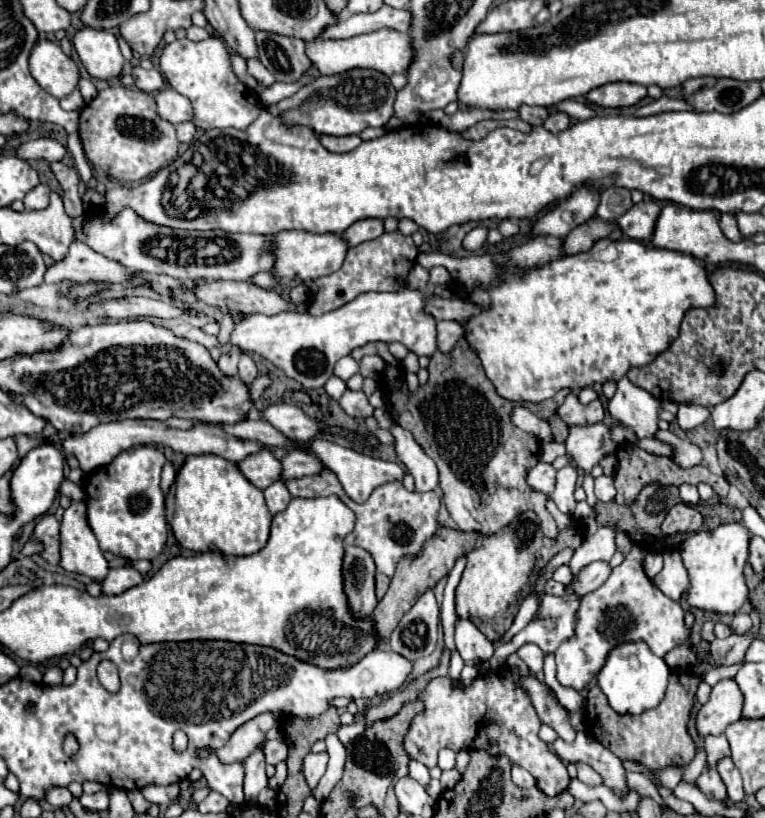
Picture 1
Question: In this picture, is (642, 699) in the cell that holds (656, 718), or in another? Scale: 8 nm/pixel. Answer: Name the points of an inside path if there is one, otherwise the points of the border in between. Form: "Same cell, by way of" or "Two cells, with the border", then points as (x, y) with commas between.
Two cells, with the border (604, 693), (609, 705), (617, 713), (621, 715), (640, 715), (645, 711), (654, 709), (661, 703), (672, 673)

